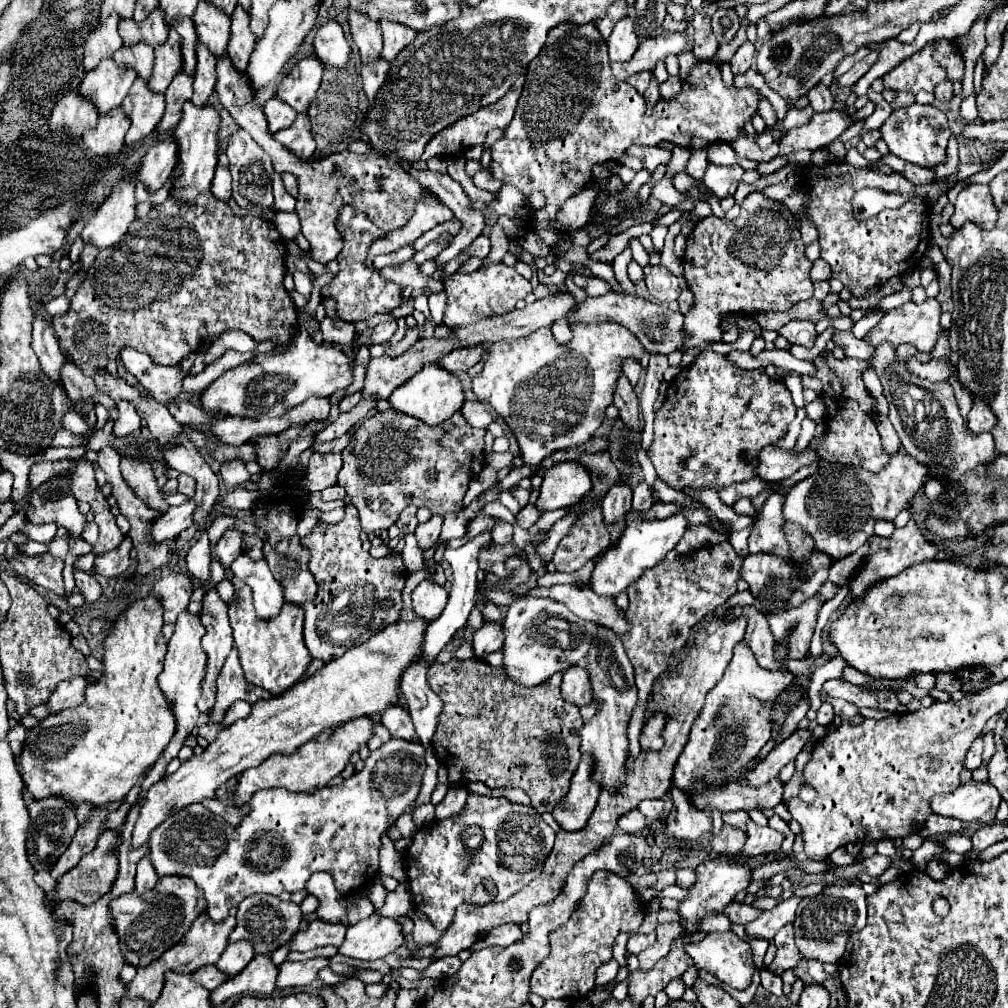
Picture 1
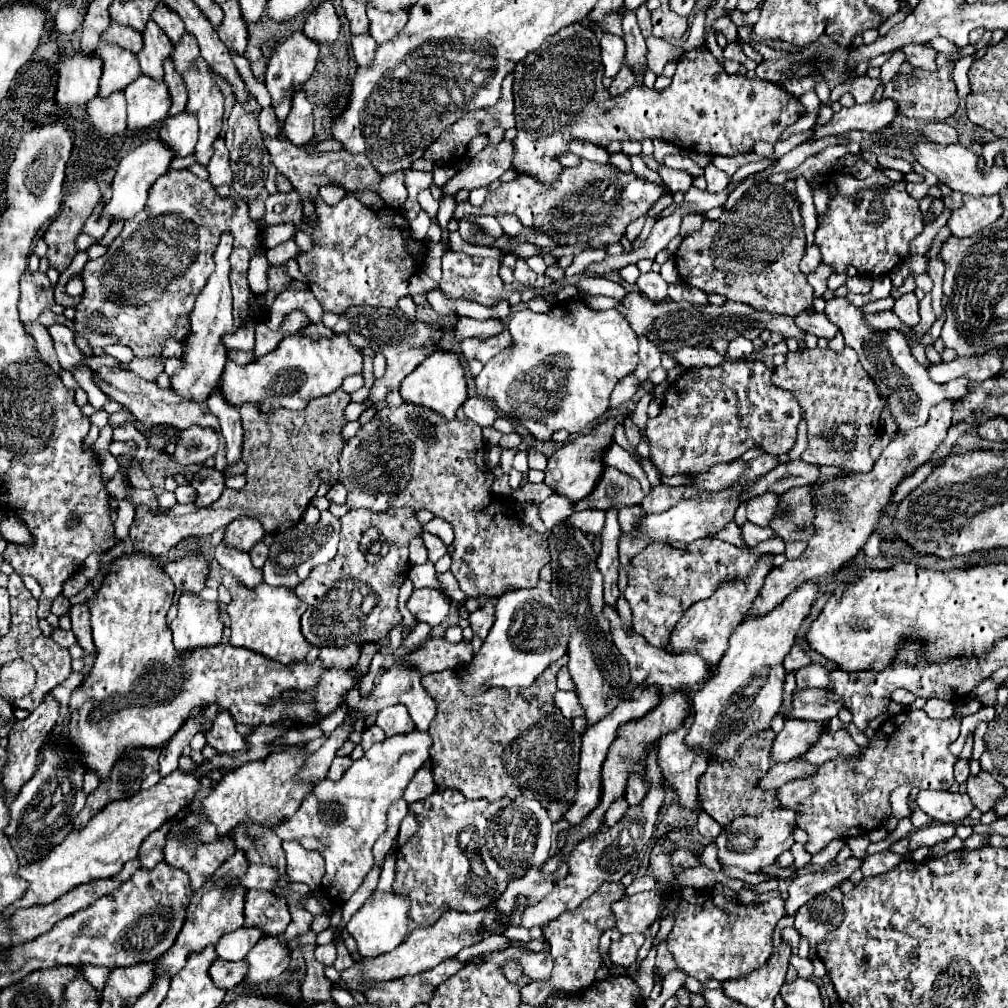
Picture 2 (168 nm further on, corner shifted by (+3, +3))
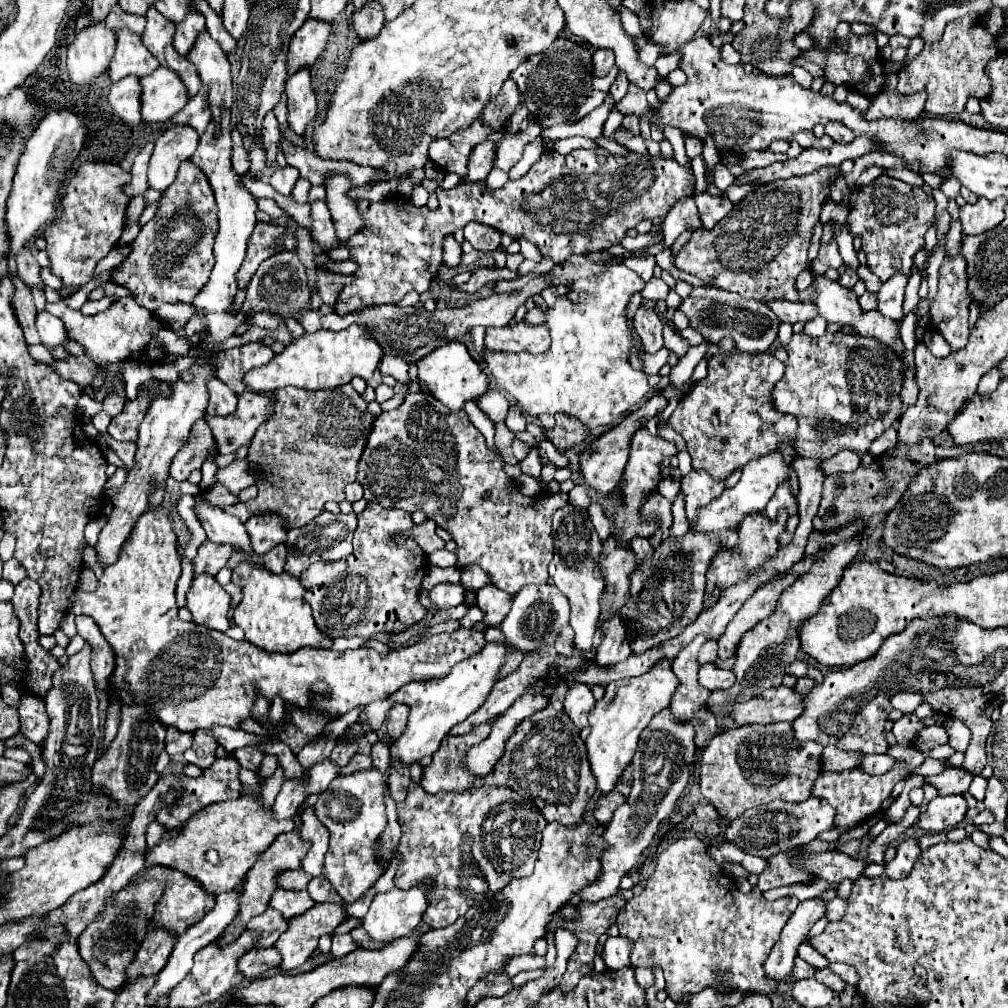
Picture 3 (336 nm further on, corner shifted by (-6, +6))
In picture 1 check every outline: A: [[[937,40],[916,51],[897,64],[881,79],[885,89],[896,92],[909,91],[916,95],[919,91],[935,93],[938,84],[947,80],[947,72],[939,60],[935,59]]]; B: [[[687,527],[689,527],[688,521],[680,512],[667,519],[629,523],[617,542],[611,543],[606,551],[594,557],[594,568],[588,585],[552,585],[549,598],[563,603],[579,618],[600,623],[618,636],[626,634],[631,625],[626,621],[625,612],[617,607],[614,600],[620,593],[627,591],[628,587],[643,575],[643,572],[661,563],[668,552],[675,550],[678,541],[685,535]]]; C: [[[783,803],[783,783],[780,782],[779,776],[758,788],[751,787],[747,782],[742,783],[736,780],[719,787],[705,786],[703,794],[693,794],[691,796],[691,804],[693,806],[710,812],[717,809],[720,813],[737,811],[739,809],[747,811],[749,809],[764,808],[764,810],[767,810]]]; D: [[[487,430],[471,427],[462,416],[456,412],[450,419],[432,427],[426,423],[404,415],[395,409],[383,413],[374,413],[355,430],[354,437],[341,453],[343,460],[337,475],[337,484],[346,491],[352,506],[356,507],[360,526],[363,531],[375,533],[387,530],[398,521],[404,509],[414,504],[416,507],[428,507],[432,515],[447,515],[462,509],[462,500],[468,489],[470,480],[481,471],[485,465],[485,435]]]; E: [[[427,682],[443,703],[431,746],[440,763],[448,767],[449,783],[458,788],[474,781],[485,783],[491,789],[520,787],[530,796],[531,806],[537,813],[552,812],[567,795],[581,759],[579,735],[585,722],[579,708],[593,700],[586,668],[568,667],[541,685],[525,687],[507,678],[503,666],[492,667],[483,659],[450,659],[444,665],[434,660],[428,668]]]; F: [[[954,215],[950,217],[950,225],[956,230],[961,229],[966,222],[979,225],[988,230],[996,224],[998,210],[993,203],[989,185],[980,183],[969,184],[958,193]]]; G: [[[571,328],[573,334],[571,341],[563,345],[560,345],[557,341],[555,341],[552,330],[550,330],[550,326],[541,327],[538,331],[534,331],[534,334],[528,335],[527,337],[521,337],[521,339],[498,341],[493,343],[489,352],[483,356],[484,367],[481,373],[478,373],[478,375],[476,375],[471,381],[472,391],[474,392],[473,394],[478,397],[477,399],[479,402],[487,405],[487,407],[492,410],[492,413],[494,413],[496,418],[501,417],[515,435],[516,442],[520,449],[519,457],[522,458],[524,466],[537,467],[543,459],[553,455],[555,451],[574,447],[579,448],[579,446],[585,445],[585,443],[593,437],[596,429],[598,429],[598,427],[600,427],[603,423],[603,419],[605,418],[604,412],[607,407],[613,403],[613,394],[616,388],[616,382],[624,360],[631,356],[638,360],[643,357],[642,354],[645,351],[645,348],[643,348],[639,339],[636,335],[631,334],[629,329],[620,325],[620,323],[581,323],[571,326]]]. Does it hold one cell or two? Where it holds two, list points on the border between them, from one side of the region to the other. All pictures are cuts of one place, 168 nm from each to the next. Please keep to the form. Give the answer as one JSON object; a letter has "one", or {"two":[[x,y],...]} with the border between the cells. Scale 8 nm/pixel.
{"A":"one","B":{"two":[[588,585],[598,595],[606,596],[613,600]]},"C":"one","D":"one","E":{"two":[[563,672],[560,682],[561,694],[567,701],[572,702],[578,708]]},"F":"one","G":"one"}

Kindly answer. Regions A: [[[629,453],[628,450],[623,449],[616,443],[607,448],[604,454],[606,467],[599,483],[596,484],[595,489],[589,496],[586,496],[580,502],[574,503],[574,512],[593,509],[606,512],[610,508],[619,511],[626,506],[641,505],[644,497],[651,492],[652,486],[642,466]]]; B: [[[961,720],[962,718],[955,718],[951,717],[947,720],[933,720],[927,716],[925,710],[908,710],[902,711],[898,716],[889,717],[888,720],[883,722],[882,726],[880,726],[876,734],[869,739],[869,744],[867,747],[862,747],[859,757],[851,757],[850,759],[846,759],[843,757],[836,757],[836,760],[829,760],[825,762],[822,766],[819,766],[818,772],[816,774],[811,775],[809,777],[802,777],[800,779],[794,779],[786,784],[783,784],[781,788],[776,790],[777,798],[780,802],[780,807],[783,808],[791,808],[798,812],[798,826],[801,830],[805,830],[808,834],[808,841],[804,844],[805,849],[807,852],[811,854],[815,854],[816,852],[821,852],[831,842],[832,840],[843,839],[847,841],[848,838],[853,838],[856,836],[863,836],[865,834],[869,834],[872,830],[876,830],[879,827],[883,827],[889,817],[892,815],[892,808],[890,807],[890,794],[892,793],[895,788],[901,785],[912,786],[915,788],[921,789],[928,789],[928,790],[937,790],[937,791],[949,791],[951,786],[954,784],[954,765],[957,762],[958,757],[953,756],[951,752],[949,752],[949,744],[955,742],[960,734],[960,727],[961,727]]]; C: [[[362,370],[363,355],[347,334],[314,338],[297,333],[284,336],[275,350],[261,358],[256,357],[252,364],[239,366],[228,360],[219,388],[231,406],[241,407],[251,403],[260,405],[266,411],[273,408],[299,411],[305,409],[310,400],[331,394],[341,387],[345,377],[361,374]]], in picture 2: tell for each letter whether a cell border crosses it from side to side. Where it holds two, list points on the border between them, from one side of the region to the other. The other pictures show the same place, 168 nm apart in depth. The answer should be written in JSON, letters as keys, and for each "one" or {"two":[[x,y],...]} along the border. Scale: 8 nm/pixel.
{"A":{"two":[[606,466],[616,467],[631,475],[640,484],[645,495]]},"B":"one","C":"one"}

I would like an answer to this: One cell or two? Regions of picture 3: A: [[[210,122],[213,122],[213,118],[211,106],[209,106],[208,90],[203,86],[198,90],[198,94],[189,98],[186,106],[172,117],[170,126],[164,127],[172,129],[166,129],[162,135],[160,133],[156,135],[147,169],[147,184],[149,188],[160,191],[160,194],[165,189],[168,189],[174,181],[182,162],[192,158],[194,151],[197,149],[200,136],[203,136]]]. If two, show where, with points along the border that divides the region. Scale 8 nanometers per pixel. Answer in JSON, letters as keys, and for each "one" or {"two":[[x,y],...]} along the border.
{"A":{"two":[[170,125],[188,125],[200,135]]}}

